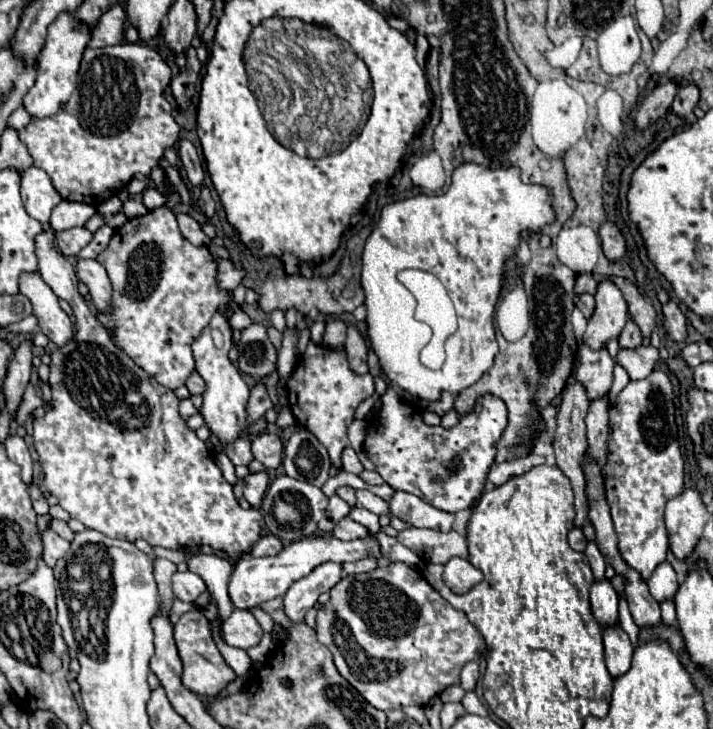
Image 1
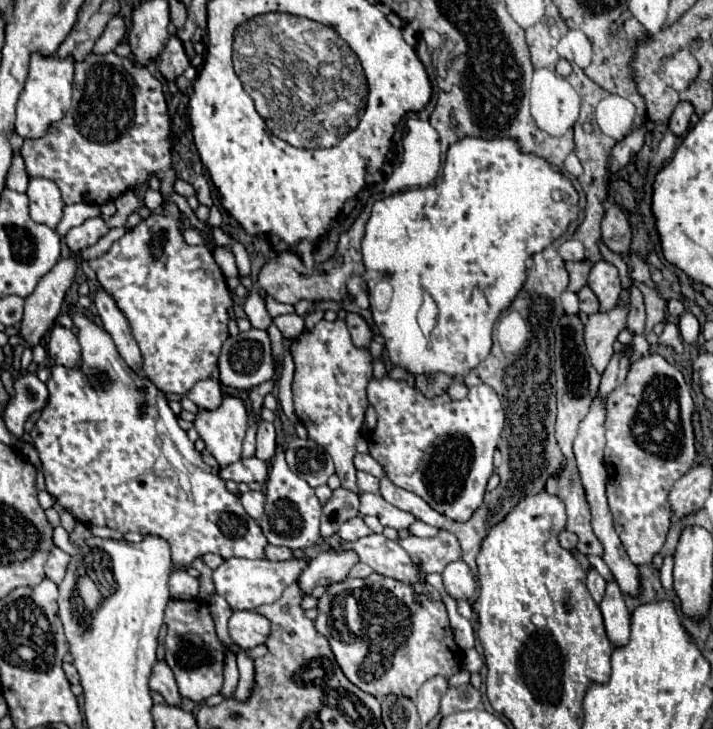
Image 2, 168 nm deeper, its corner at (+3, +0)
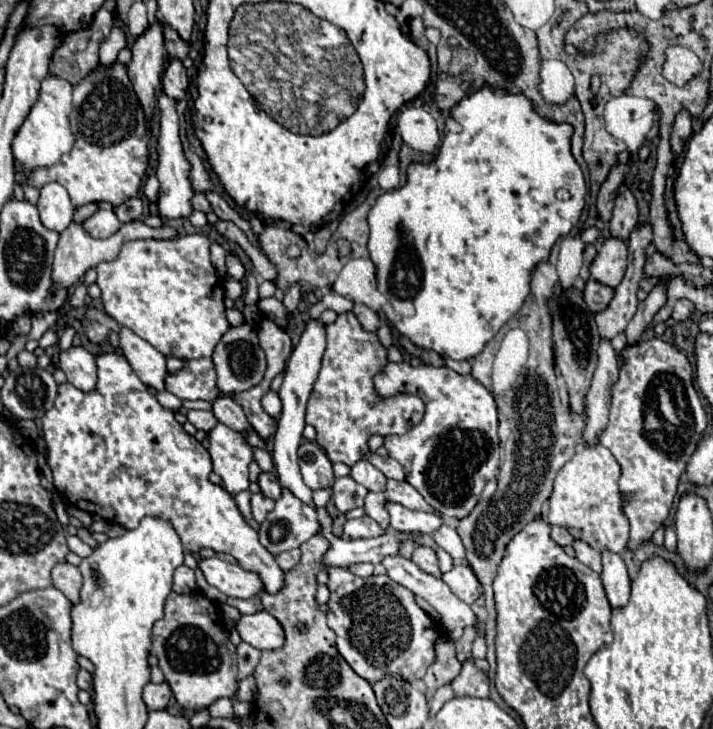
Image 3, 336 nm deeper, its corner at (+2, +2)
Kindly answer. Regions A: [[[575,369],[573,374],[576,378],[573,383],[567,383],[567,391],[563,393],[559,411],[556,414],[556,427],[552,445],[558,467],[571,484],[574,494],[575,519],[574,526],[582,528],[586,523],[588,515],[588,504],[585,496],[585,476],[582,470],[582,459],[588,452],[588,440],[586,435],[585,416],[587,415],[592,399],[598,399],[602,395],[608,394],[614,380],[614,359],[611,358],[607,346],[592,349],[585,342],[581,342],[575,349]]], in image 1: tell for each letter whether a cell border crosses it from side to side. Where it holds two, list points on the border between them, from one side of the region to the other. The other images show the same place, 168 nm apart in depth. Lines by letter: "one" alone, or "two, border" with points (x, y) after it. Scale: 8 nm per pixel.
A: two, border (576, 380), (583, 385), (590, 401)

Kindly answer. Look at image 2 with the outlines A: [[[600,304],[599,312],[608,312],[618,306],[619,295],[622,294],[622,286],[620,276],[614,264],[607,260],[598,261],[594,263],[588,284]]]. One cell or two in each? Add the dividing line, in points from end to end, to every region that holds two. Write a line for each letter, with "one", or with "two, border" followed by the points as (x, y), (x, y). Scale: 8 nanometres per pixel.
A: one

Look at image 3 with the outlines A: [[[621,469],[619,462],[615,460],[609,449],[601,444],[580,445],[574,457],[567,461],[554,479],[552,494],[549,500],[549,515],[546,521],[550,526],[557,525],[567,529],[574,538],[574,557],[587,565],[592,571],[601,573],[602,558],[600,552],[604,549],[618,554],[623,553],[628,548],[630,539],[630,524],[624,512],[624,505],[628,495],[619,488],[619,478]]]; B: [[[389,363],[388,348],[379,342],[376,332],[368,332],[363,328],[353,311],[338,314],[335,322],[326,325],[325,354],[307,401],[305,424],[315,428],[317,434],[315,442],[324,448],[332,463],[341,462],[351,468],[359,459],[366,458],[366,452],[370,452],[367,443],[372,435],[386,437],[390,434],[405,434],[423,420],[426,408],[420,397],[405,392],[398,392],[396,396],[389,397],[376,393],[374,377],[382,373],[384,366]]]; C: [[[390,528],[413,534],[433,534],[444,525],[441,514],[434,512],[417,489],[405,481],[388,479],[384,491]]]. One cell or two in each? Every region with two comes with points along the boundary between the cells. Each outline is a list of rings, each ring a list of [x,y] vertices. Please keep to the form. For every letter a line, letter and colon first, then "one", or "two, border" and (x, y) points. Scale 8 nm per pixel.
A: two, border (574, 539), (584, 540), (599, 552)
B: one
C: two, border (388, 502), (396, 502), (415, 510), (433, 512)

